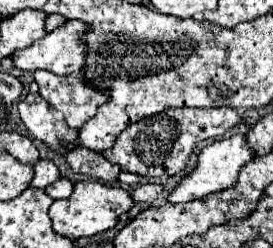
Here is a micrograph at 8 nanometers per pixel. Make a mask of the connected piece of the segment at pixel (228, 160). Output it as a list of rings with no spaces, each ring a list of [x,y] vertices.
[[[242,134],[224,138],[224,140],[218,140],[218,142],[212,142],[210,146],[206,146],[200,152],[196,170],[190,176],[186,176],[176,186],[176,190],[168,196],[168,200],[172,204],[178,204],[178,202],[190,202],[190,200],[196,200],[196,198],[204,198],[204,196],[214,194],[218,190],[228,190],[230,186],[234,186],[234,182],[238,182],[240,168],[244,164],[248,164],[252,158],[254,158],[254,152],[252,152],[252,148],[248,146],[248,142],[246,142],[246,138]]]

